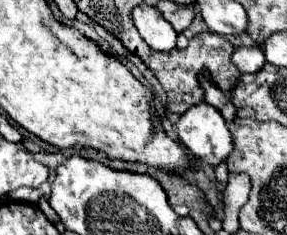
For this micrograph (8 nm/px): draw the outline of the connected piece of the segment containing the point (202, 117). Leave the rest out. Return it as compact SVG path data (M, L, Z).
M209 103L187 109L177 121L181 143L189 153L213 167L225 161L233 151L233 137L223 115Z

